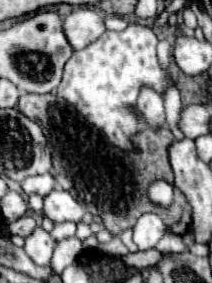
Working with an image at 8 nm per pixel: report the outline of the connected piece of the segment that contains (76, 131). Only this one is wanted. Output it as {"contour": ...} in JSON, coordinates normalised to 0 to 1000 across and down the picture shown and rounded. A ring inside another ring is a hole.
{"contour":[[[113,329],[85,357],[85,385],[170,428],[189,428],[226,505],[245,512],[245,562],[255,562],[255,633],[264,647],[349,689],[368,710],[406,724],[434,760],[462,760],[491,781],[491,802],[528,830],[566,830],[575,816],[613,809],[670,753],[774,753],[783,795],[811,823],[877,823],[896,809],[896,724],[849,668],[821,668],[821,710],[802,731],[736,731],[698,703],[698,661],[726,640],[792,640],[811,633],[811,597],[792,576],[792,512],[821,498],[821,477],[792,449],[755,449],[745,463],[670,456],[632,484],[679,484],[660,505],[660,534],[575,534],[509,505],[481,470],[462,470],[406,420],[292,357],[264,329],[160,336]]]}

